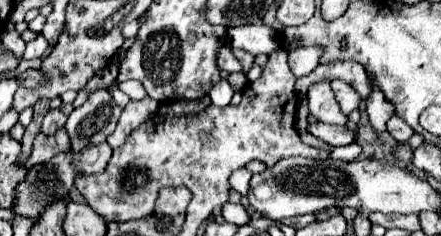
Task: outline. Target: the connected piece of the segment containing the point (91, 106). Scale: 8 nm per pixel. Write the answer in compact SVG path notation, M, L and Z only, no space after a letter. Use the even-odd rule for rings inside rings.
M95 90L89 94L87 102L75 108L65 124L71 140L71 150L81 152L89 144L105 142L105 138L115 130L121 108L115 104L107 90Z

